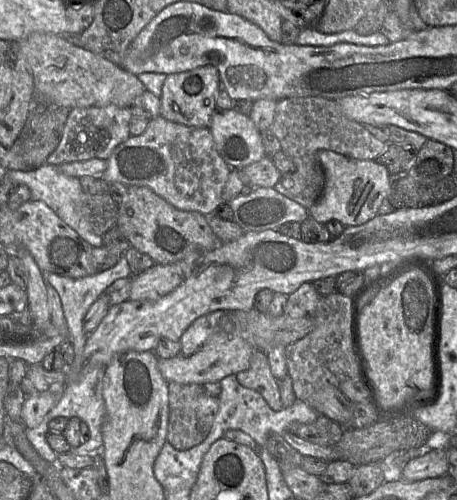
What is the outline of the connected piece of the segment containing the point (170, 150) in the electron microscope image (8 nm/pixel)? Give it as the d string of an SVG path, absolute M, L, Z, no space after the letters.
M158 116L150 120L145 132L118 145L107 159L107 169L102 179L107 183L122 183L126 186L143 186L150 188L177 209L196 211L205 216L215 212L223 203L222 191L232 168L223 160L216 150L209 128L190 127L172 122Z

